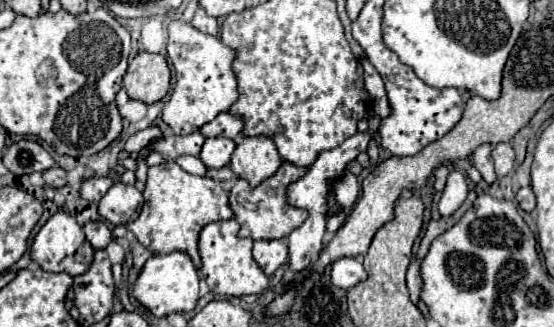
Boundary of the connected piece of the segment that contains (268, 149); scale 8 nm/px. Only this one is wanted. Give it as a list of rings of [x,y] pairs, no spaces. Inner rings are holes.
[[[243,137],[231,157],[233,173],[247,179],[251,187],[273,177],[281,163],[281,155],[269,137]]]

